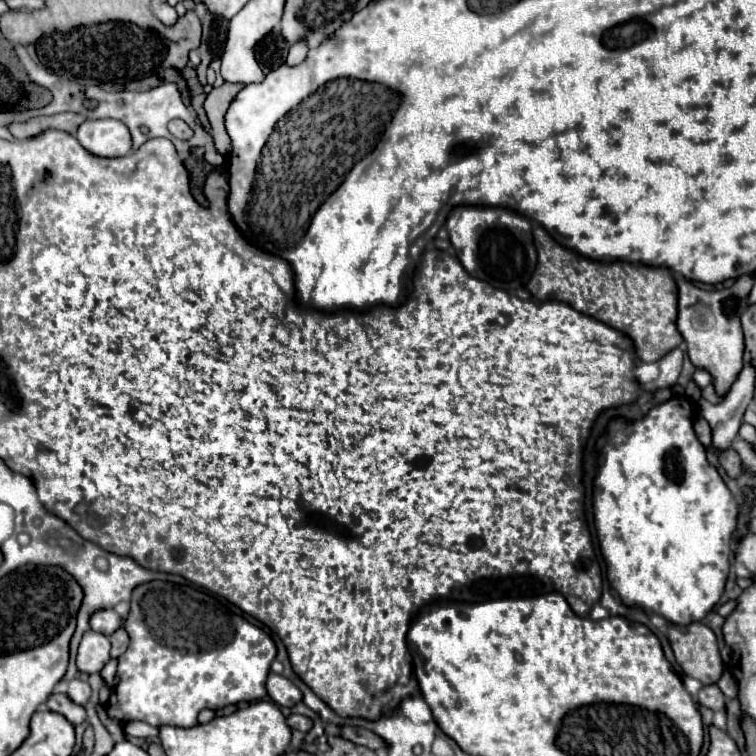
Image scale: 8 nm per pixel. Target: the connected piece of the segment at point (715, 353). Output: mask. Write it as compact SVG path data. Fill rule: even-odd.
M739 277L731 289L701 291L687 279L677 281L679 315L677 329L687 343L687 355L695 367L705 367L713 375L713 385L719 395L725 395L743 367L743 331L739 315L747 309L747 297L753 287L753 277Z

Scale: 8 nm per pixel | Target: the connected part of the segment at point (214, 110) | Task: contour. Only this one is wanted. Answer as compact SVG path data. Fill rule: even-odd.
M223 83L221 87L213 87L213 91L205 99L205 111L211 123L211 135L215 139L215 147L219 153L229 155L231 151L231 139L229 133L225 131L225 111L229 109L231 99L237 95L241 85L233 83Z

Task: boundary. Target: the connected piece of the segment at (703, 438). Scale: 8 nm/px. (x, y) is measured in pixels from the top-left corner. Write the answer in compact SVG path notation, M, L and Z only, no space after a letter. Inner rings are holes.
M697 417L697 419L695 419L695 433L697 433L699 441L701 441L707 449L711 449L711 443L713 443L713 439L711 439L711 427L709 427L709 423L705 423L703 417Z

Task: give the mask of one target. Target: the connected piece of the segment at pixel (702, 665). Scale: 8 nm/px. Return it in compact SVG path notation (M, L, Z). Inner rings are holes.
M703 623L681 627L681 633L667 633L675 659L685 675L699 679L703 685L717 683L723 661L717 649L715 633Z

